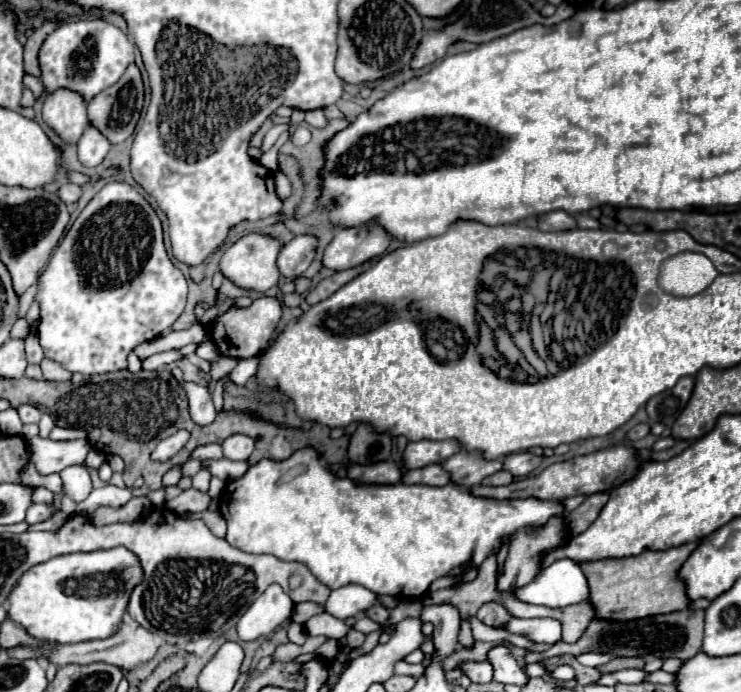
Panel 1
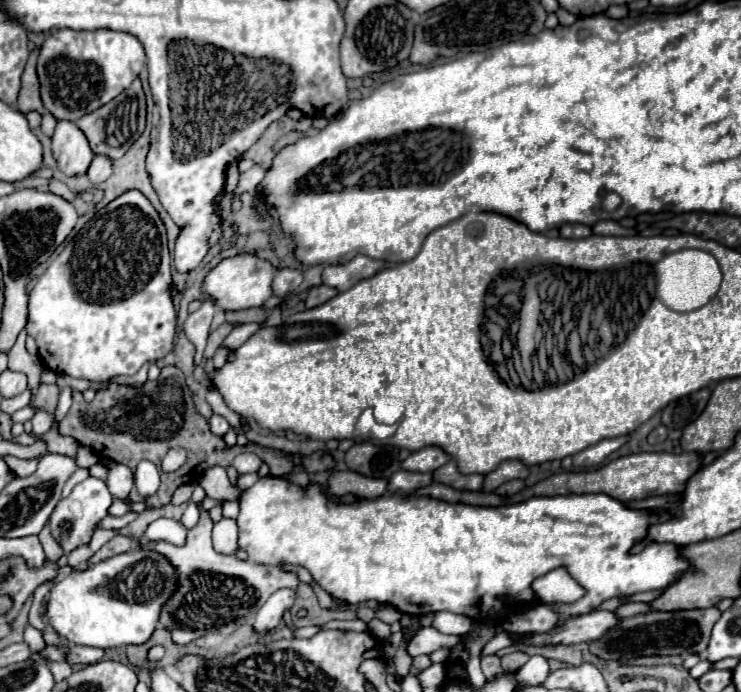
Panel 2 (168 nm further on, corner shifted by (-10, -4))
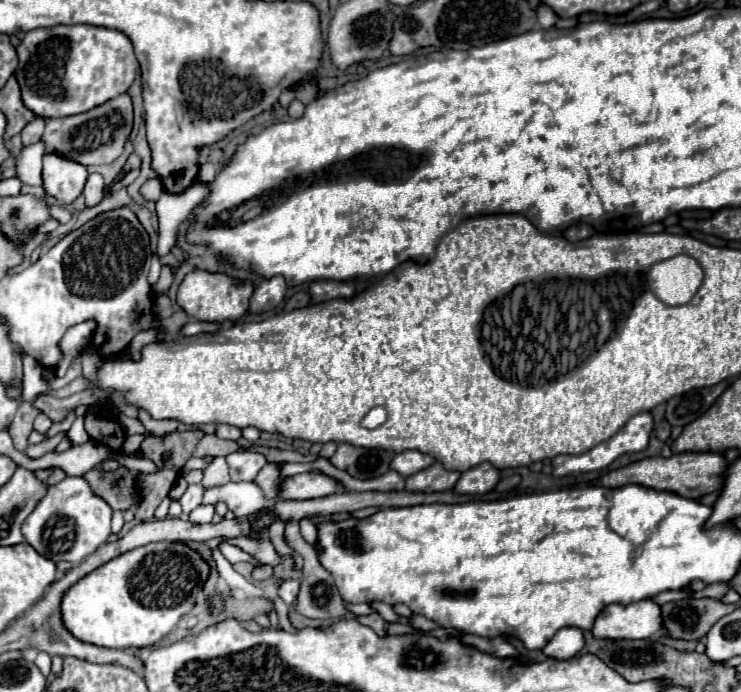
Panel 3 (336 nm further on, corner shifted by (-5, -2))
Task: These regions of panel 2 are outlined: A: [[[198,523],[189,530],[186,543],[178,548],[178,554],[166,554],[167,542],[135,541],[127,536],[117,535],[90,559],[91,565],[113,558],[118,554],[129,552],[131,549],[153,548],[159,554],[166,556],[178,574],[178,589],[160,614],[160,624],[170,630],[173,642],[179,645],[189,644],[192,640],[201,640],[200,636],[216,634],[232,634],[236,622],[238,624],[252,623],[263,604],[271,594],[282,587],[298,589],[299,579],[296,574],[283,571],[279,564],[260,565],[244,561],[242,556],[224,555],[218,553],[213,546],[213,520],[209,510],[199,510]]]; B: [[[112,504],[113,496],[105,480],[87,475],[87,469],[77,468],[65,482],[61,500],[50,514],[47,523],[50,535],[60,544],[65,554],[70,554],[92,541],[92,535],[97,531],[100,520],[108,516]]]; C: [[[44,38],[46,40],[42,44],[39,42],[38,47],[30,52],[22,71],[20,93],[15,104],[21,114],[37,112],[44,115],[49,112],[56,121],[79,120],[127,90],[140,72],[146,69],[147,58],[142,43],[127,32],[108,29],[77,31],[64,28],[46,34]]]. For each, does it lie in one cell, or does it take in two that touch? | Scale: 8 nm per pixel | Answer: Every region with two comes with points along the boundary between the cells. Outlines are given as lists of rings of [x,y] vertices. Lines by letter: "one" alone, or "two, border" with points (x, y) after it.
A: one
B: two, border (87, 475), (67, 495), (61, 497)
C: two, border (38, 46), (35, 71), (39, 83), (39, 98), (47, 111)

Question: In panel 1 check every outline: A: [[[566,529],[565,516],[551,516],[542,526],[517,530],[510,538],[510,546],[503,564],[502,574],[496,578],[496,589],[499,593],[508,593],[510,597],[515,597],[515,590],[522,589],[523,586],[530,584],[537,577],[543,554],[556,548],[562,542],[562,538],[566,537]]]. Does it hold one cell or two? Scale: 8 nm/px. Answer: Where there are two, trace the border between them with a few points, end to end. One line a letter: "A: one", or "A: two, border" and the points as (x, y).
A: one

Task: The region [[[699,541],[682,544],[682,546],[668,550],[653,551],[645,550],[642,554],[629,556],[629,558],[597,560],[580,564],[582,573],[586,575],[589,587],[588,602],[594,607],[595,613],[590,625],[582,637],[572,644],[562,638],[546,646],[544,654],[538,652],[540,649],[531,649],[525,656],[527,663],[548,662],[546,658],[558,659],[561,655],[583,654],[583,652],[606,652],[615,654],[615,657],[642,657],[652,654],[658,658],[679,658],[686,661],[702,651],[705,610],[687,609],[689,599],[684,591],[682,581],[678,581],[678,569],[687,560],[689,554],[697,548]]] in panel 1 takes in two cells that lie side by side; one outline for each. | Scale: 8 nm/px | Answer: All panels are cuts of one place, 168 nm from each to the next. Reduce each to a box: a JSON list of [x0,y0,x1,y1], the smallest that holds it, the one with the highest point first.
[[580,541,699,622],[525,610,705,663]]

